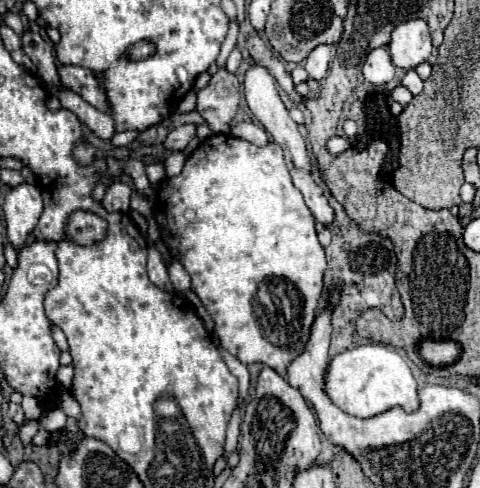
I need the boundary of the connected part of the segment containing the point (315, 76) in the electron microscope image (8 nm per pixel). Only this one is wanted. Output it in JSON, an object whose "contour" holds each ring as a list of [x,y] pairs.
{"contour":[[[320,44],[312,50],[312,54],[306,58],[306,64],[304,64],[304,68],[308,72],[308,78],[320,82],[326,76],[330,54],[332,54],[332,48],[326,46],[326,44]]]}

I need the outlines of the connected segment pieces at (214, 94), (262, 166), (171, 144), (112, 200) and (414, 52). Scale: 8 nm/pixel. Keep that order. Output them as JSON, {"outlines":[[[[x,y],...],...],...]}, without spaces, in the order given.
{"outlines":[[[[234,19],[229,24],[227,36],[216,60],[218,72],[210,78],[208,86],[198,90],[196,94],[196,112],[200,112],[200,116],[214,132],[222,134],[230,132],[230,122],[234,120],[240,102],[240,82],[236,74],[225,68],[230,52],[236,47],[238,34],[239,24]]],[[[212,134],[192,152],[178,176],[158,184],[154,218],[164,232],[164,242],[192,278],[192,290],[214,318],[220,344],[242,364],[266,364],[280,376],[304,350],[326,270],[324,250],[314,230],[314,216],[292,184],[282,148],[274,142],[256,146],[240,138]]],[[[184,124],[184,126],[178,126],[174,128],[166,140],[164,140],[164,146],[172,152],[180,152],[188,146],[188,142],[196,136],[196,124]]],[[[114,182],[102,204],[108,212],[128,212],[130,210],[130,196],[132,196],[132,188],[126,184],[126,182]]],[[[420,18],[398,24],[392,32],[388,50],[394,66],[400,66],[404,70],[412,70],[418,64],[426,62],[432,54],[432,38],[428,24]]]]}

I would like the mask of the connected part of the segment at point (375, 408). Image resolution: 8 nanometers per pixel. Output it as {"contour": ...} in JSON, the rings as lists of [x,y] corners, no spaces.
{"contour":[[[366,344],[336,354],[326,368],[324,392],[340,410],[348,412],[350,416],[358,416],[358,418],[370,418],[370,416],[382,414],[394,406],[402,406],[408,412],[418,408],[418,384],[408,368],[408,364],[404,362],[404,358],[388,344]]]}

